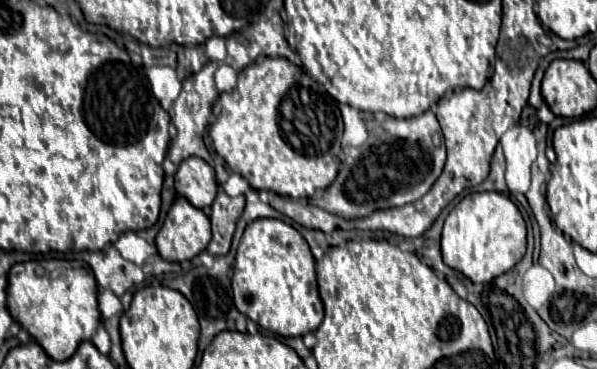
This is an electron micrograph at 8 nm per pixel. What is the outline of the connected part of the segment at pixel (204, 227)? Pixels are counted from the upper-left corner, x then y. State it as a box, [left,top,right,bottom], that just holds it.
[155,197,211,261]

